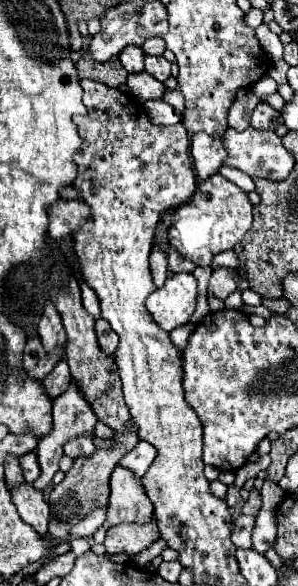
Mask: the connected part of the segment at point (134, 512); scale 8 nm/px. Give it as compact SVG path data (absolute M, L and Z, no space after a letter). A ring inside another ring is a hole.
M116 466L110 478L110 490L106 522L94 532L94 542L98 544L104 544L108 528L122 522L148 522L154 512L154 506L142 486L142 478L136 478L134 472Z

